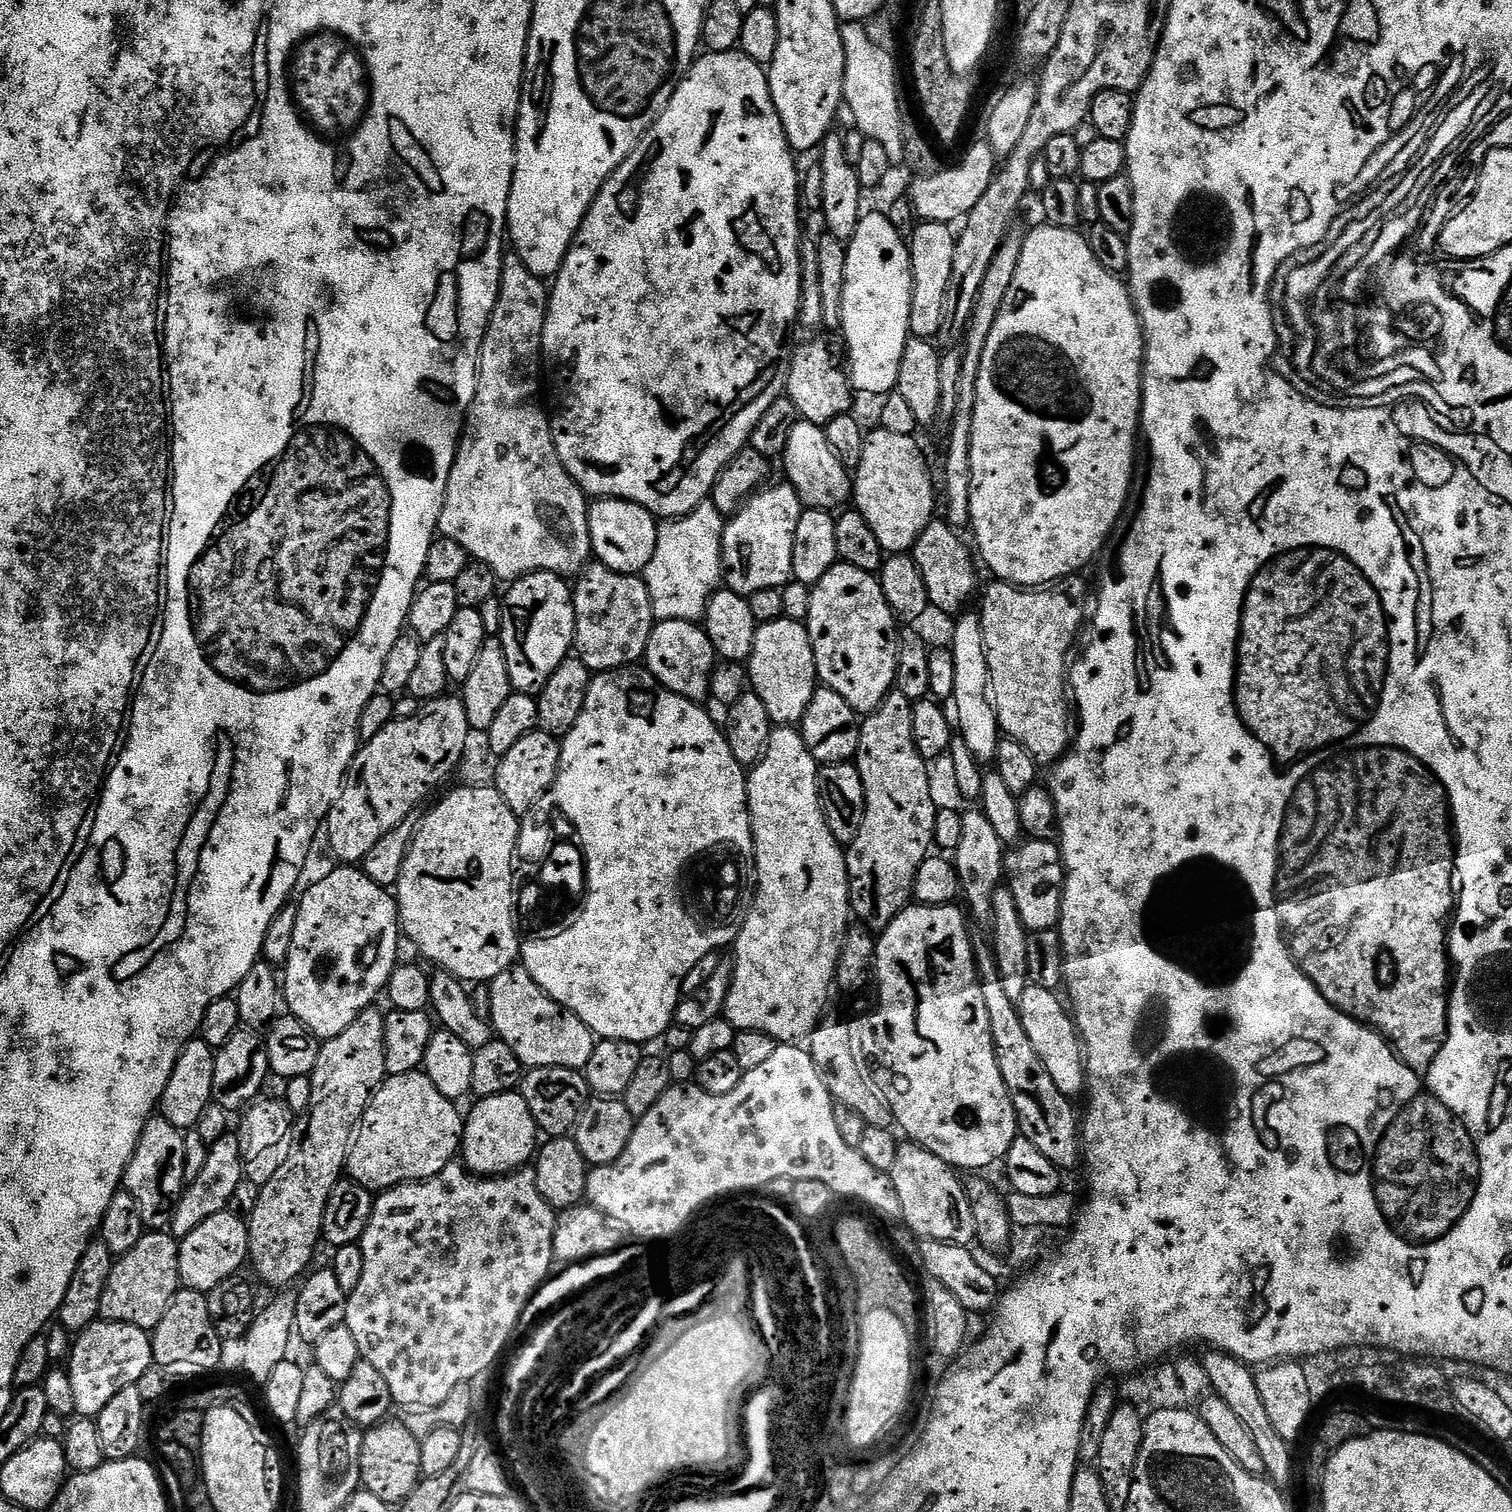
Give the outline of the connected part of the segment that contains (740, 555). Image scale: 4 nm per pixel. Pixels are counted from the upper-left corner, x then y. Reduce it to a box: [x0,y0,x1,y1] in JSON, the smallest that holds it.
[722,482,805,597]

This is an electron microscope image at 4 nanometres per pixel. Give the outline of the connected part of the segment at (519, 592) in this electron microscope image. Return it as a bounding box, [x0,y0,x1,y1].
[500,572,576,694]

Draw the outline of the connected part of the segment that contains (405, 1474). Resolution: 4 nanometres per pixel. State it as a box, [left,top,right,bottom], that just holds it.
[360,1418,422,1506]

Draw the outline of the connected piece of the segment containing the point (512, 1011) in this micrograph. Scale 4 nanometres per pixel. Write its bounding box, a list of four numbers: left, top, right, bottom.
[488,966,597,1070]

